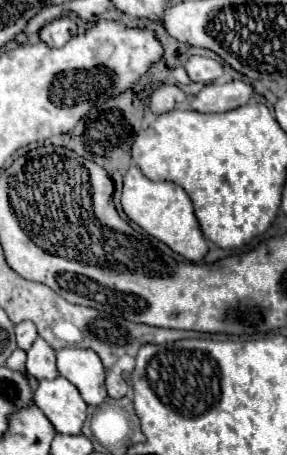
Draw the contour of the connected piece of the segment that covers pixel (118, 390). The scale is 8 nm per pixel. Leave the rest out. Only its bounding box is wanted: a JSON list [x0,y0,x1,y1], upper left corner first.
[106,371,128,399]

